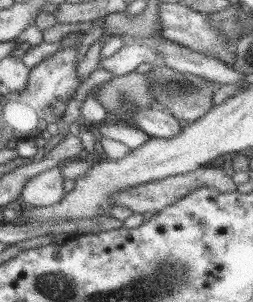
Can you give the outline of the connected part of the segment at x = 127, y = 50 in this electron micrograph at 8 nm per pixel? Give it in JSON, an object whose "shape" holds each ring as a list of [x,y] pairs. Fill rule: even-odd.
{"shape":[[[125,45],[113,56],[101,57],[97,62],[97,69],[103,69],[115,77],[133,72],[145,62],[152,66],[161,65],[161,55],[143,45]]]}

